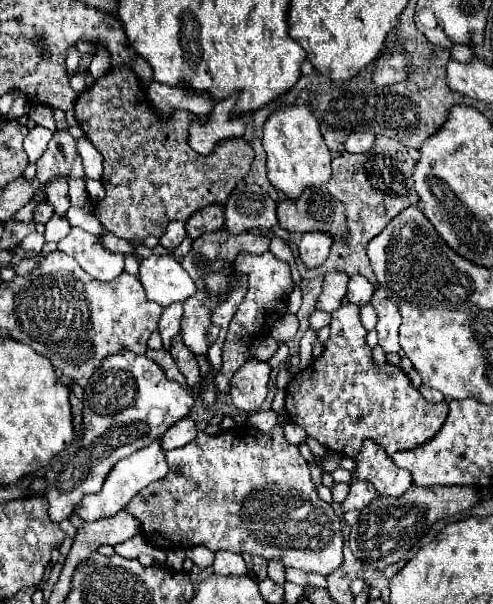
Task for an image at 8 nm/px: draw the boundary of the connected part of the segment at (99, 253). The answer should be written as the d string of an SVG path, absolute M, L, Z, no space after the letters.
M73 227L71 233L59 241L59 251L77 259L79 265L99 281L113 281L123 271L123 255L111 253L99 235L91 235L81 227Z

